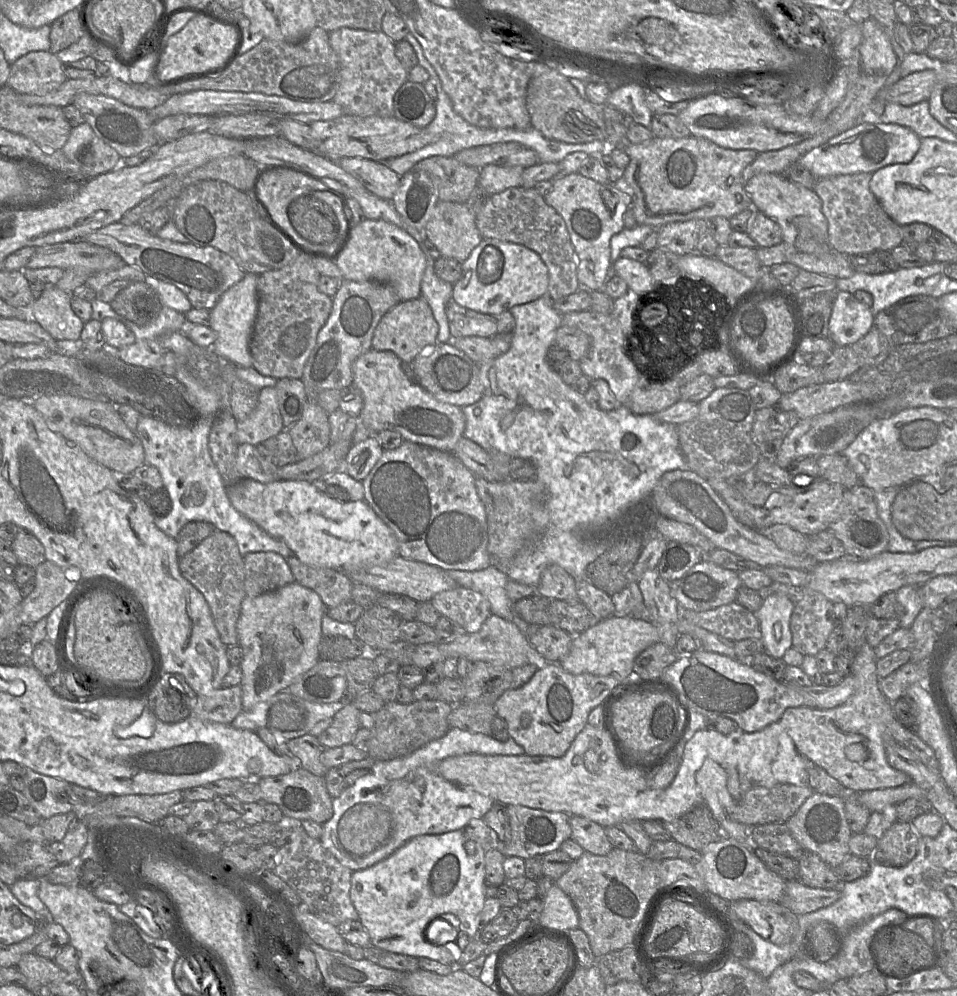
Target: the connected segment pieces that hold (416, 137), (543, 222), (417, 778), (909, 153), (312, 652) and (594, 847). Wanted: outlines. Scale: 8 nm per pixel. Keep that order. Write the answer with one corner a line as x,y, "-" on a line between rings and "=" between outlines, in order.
343,114
332,120
312,122
310,129
313,137
318,140
318,153
335,162
343,157
387,161
436,142
436,135
429,133
426,128
418,128
395,116
359,117
=
510,187
489,195
475,214
483,239
497,239
523,245
536,252
548,268
548,296
557,300
578,291
577,255
561,215
545,201
535,188
=
452,727
443,737
405,757
377,761
368,774
332,800
333,816
322,824
321,845
354,872
386,859
414,837
459,830
471,819
483,818
495,801
452,784
437,772
440,761
465,754
517,756
525,751
511,737
500,742
492,736
=
869,117
853,128
802,155
800,165
816,179
875,171
892,164
910,162
918,152
921,138
911,129
884,123
880,117
=
296,581
276,590
256,597
246,596
241,604
237,621
238,645
242,648
242,711
251,710
260,702
270,699
278,692
287,689
301,675
311,669
319,660
319,644
323,637
322,619
327,607
313,590
=
570,815
571,839
576,841
584,851
594,855
607,855
613,846
609,842
605,828
586,818

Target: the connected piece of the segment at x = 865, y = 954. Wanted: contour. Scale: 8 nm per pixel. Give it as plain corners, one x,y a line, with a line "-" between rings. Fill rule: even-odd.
892,908
860,925
855,926
844,936
841,936
841,946
838,953
829,959
830,965
836,968
840,978
876,971
876,963
871,950
875,934
884,927
901,925
909,916
903,911

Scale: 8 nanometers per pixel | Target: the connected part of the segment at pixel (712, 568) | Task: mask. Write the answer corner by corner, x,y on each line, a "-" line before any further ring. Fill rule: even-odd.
708,558
670,584
672,595
679,604
695,612
712,610
736,601
742,586
738,572
722,568

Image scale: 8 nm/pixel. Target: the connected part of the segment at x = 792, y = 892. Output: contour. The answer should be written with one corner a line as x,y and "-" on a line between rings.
799,880
786,882
781,904
797,916
826,908
841,896
841,891
837,888
812,888

